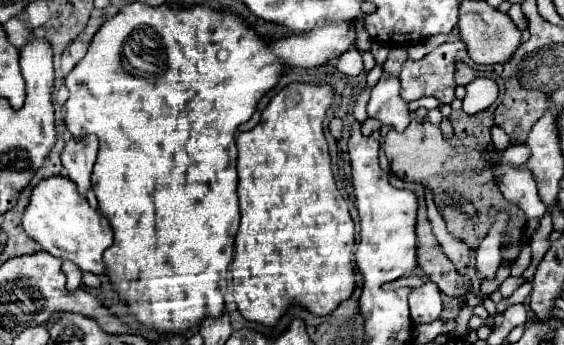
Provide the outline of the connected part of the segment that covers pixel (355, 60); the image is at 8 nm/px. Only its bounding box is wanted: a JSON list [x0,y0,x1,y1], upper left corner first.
[336,50,362,76]

